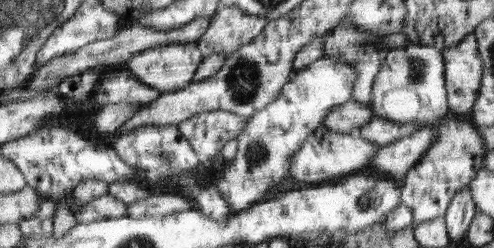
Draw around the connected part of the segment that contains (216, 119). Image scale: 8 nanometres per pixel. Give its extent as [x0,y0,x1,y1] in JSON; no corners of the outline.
[177,110,246,160]

